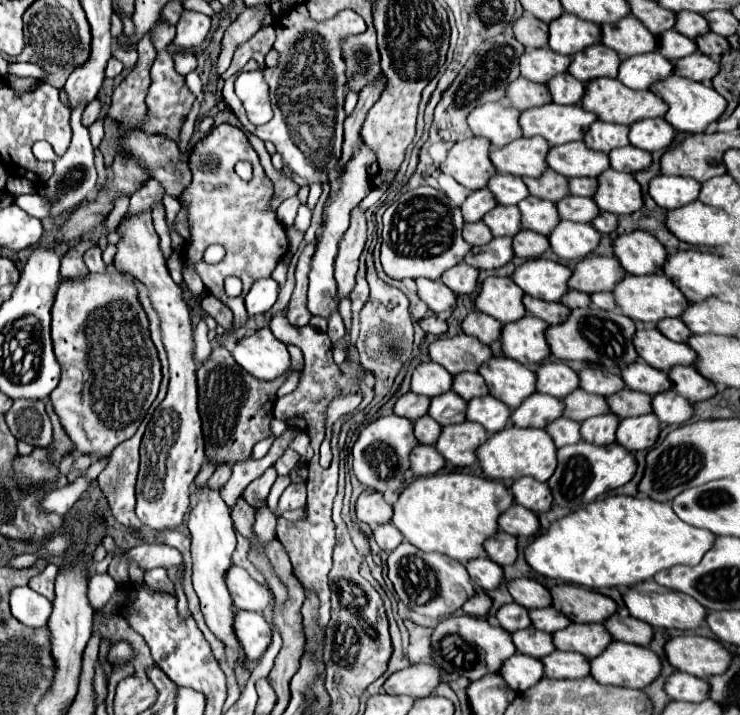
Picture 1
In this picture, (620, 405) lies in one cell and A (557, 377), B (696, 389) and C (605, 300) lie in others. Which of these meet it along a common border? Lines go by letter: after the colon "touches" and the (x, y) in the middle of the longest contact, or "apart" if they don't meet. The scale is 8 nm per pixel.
A: apart
B: apart
C: apart

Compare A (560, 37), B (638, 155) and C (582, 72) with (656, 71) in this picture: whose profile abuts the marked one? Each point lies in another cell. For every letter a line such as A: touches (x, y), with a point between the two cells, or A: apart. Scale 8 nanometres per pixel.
A: apart
B: apart
C: touches (618, 69)

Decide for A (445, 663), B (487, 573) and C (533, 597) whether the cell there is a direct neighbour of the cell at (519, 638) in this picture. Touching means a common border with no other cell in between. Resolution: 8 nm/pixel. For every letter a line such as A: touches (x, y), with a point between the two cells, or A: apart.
A: touches (514, 643)
B: apart
C: apart

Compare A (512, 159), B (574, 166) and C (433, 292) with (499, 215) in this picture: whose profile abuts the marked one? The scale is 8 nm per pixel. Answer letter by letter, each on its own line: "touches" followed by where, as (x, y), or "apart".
A: apart
B: apart
C: apart

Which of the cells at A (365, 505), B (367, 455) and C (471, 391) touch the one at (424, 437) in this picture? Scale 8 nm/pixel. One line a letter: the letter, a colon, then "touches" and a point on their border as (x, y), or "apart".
A: apart
B: touches (414, 433)
C: apart

